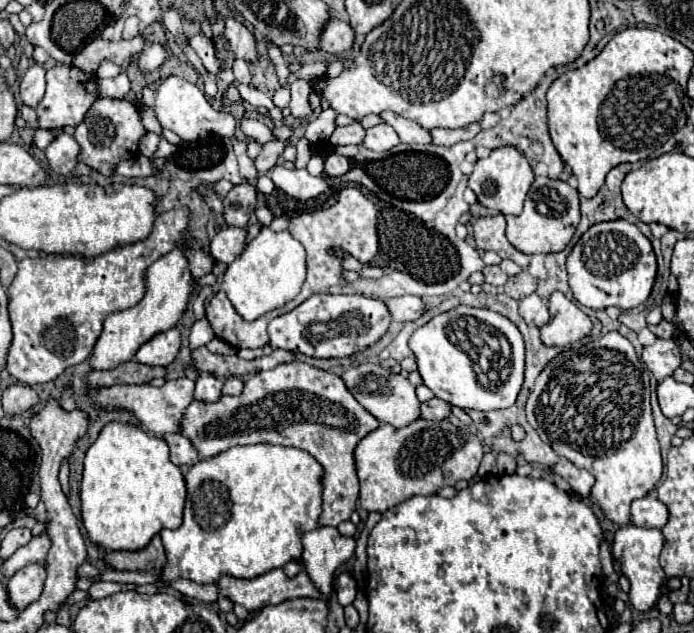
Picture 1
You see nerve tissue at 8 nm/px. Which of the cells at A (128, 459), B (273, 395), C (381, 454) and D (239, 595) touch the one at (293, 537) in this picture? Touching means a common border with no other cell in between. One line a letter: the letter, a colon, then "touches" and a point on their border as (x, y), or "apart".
A: touches (182, 510)
B: touches (285, 446)
C: apart
D: touches (247, 578)

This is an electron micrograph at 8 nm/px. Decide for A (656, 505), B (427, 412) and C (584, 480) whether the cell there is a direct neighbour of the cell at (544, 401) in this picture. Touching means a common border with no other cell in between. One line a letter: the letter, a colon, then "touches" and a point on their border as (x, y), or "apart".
A: touches (633, 501)
B: apart
C: touches (588, 471)

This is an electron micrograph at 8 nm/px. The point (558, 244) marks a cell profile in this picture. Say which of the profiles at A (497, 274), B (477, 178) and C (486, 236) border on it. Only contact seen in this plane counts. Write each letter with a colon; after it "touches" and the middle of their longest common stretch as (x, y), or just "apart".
A: apart
B: touches (523, 201)
C: touches (510, 242)

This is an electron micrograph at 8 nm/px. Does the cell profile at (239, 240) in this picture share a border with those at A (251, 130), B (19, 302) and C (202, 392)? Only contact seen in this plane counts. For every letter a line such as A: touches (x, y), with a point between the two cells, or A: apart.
A: apart
B: touches (211, 255)
C: apart

